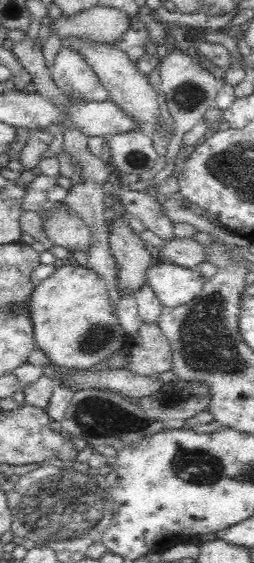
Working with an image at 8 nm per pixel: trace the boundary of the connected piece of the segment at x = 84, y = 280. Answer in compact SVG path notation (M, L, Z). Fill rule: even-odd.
M73 263L58 267L51 276L39 282L33 292L30 308L36 345L50 357L54 365L59 367L92 369L99 363L105 362L106 358L115 354L124 345L126 333L120 327L114 307L110 305L106 283L103 278L86 266Z

